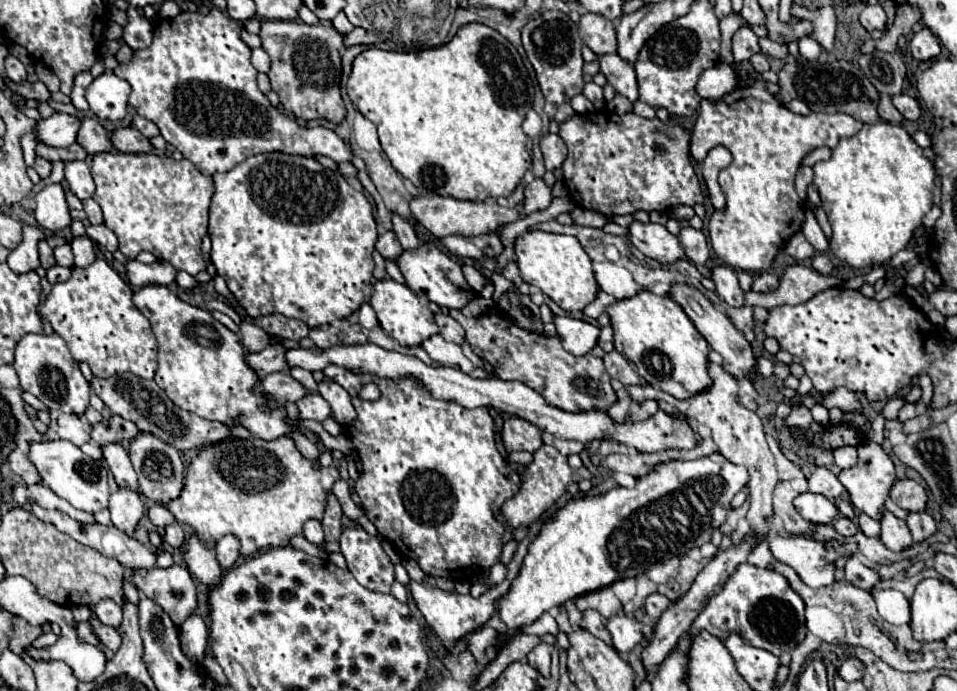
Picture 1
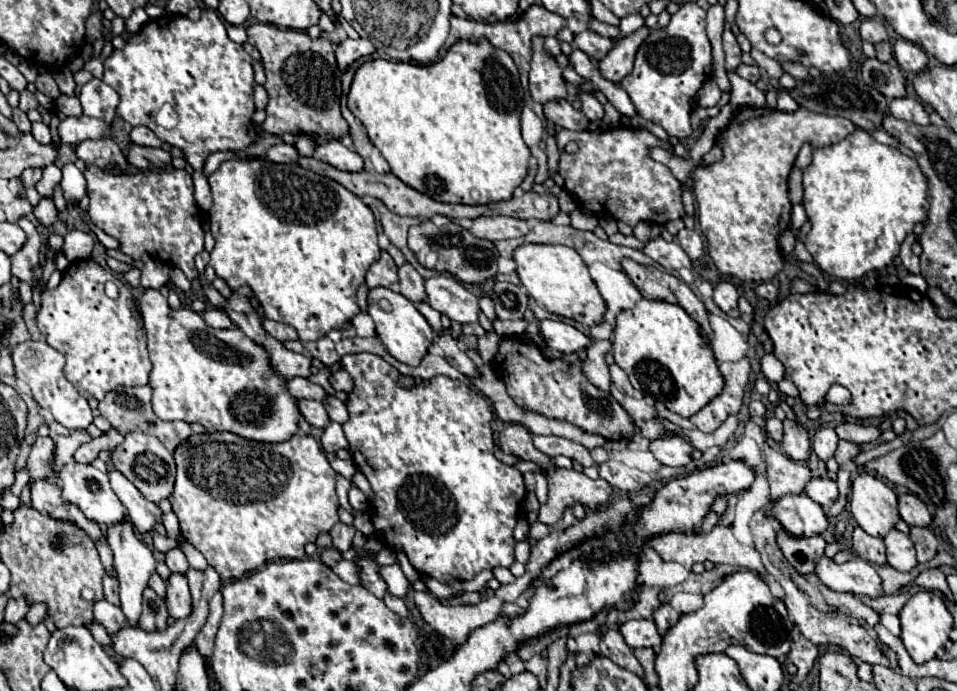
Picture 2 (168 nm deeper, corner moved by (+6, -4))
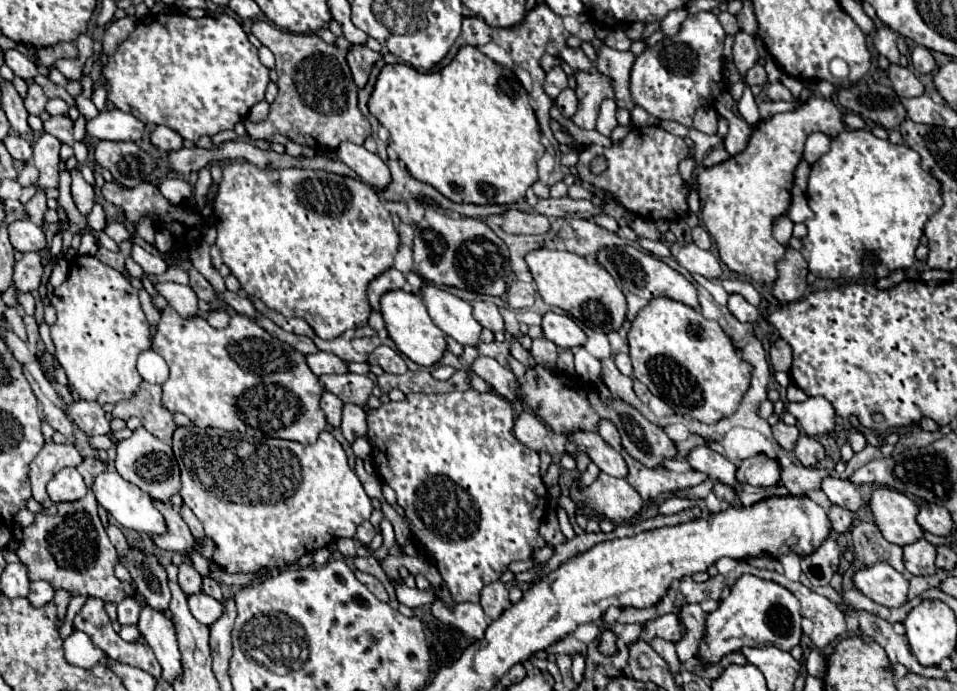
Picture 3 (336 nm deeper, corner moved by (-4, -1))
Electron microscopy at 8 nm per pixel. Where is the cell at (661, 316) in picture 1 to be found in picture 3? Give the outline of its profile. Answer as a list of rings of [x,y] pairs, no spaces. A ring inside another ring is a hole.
[[[671,298],[651,300],[633,320],[627,336],[633,376],[675,412],[693,420],[713,424],[735,414],[753,368],[745,362],[733,340],[717,320],[707,320],[695,308]],[[683,372],[683,378],[681,378]]]

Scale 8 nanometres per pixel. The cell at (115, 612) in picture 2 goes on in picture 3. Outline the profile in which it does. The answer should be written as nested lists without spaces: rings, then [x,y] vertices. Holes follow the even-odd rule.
[[[129,596],[129,598],[125,598],[125,600],[121,600],[117,604],[119,624],[137,624],[139,622],[139,614],[141,614],[141,606],[139,606],[135,596]]]

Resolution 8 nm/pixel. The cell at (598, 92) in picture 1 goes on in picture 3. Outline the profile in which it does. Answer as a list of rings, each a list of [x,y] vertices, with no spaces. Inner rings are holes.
[[[605,98],[605,102],[601,104],[601,110],[599,110],[599,118],[597,118],[597,132],[601,132],[603,136],[611,136],[613,128],[617,126],[615,110],[617,110],[615,100],[613,98]]]

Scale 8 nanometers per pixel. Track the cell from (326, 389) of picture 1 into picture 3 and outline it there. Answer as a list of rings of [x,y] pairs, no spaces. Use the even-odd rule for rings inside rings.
[[[345,404],[343,408],[343,424],[341,432],[349,444],[355,442],[355,438],[363,438],[367,434],[367,414],[363,408],[355,404]]]

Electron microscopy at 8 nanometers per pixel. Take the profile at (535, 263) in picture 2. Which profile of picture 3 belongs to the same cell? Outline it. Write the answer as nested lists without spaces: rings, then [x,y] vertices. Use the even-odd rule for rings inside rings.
[[[545,248],[533,250],[531,254],[527,254],[527,264],[537,284],[537,292],[541,294],[545,304],[565,310],[575,320],[587,324],[587,328],[595,332],[609,334],[621,328],[627,314],[625,294],[621,292],[617,282],[611,278],[611,274],[603,270],[599,264],[571,252],[545,250]]]

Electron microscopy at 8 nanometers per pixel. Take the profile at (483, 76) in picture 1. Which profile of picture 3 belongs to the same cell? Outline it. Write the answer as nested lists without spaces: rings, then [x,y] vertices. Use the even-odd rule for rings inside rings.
[[[463,46],[459,50],[459,54],[453,58],[453,62],[443,68],[443,72],[419,72],[419,70],[407,66],[407,64],[387,64],[381,70],[381,74],[377,78],[377,84],[375,84],[375,90],[369,98],[369,110],[389,130],[389,134],[391,134],[389,146],[395,150],[397,158],[407,166],[411,176],[425,182],[425,184],[429,184],[429,186],[433,186],[437,192],[441,192],[451,202],[479,204],[479,206],[483,206],[483,204],[503,204],[503,206],[505,204],[515,204],[515,202],[525,198],[525,192],[537,180],[537,160],[545,154],[545,148],[541,144],[541,132],[539,132],[535,112],[531,108],[531,98],[529,98],[529,94],[525,92],[525,88],[521,86],[521,82],[515,78],[515,74],[511,70],[495,64],[485,54],[481,54],[475,46]]]

